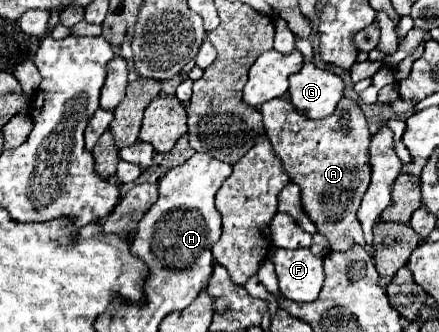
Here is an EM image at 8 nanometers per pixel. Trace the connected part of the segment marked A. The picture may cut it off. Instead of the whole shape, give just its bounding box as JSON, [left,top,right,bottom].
[260,97,372,251]

